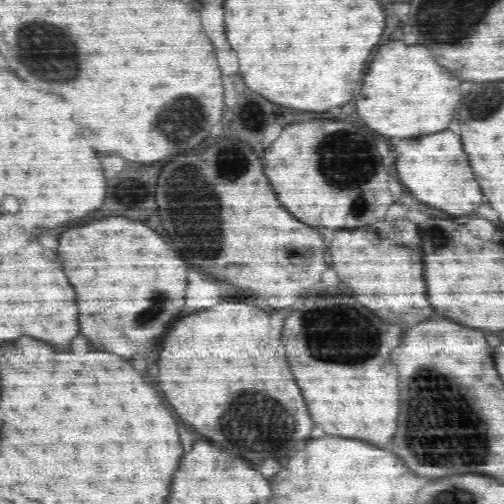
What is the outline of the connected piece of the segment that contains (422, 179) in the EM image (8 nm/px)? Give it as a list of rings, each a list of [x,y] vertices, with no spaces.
[[[446,130],[412,140],[394,140],[392,146],[396,154],[396,172],[400,182],[422,204],[452,216],[464,216],[474,212],[484,202],[484,196],[468,168],[468,160],[462,152],[460,140],[452,132]]]

